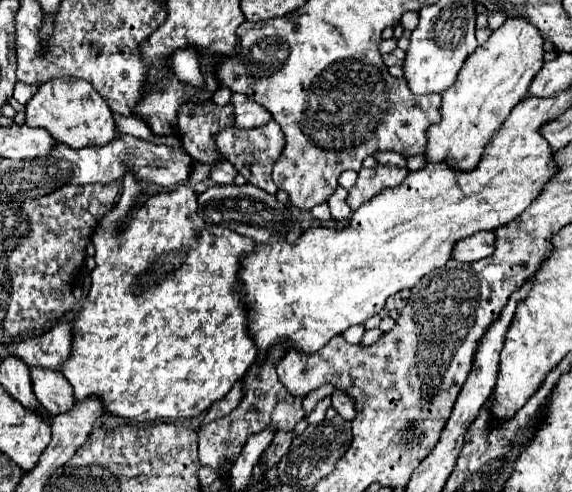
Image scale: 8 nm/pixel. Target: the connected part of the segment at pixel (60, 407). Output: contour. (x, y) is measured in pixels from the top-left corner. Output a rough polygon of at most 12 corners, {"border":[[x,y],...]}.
{"border":[[30,368],[38,402],[52,416],[72,408],[72,388],[54,370]]}

